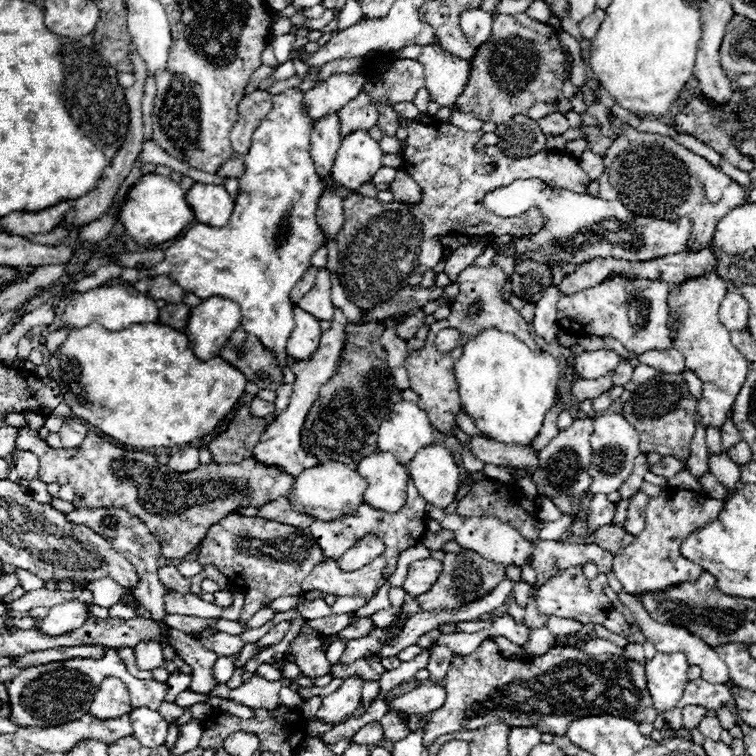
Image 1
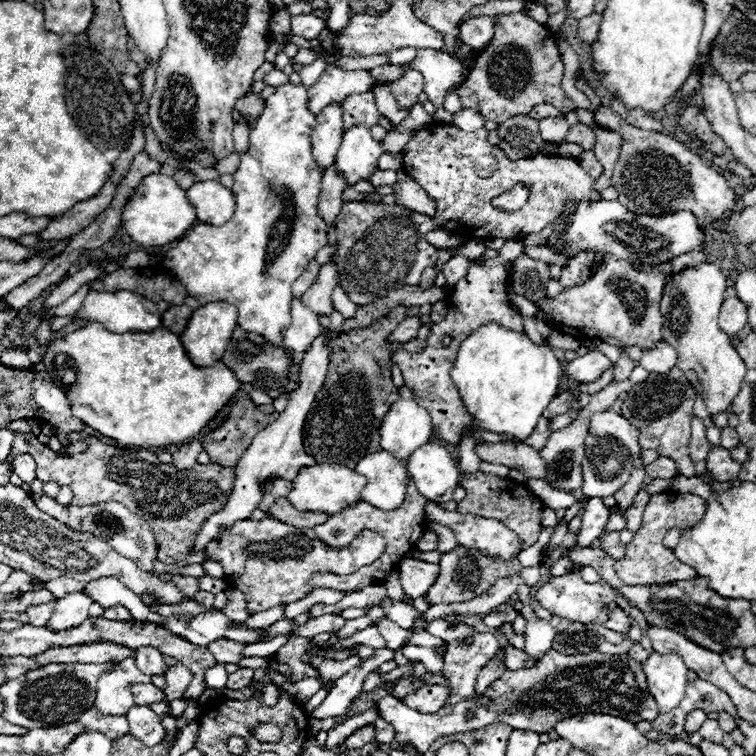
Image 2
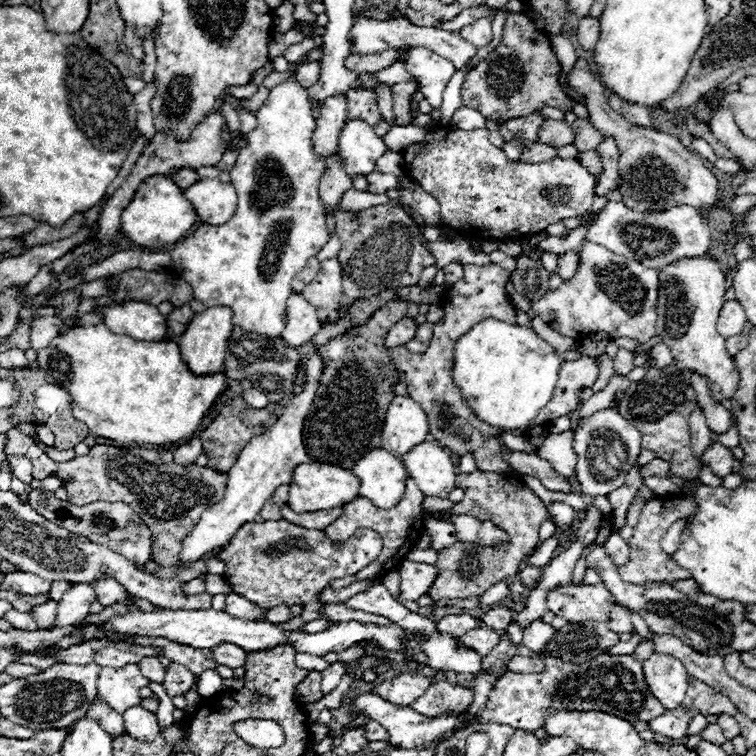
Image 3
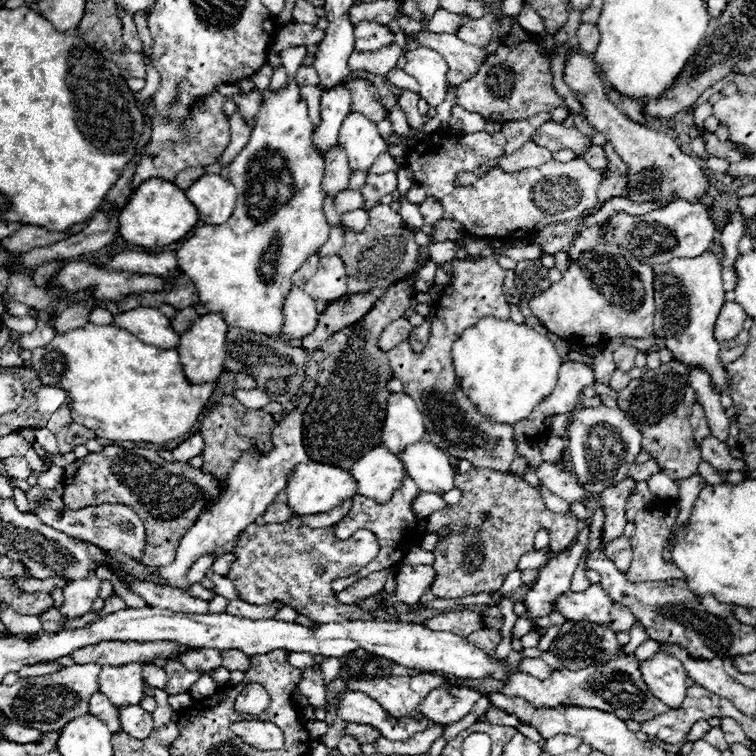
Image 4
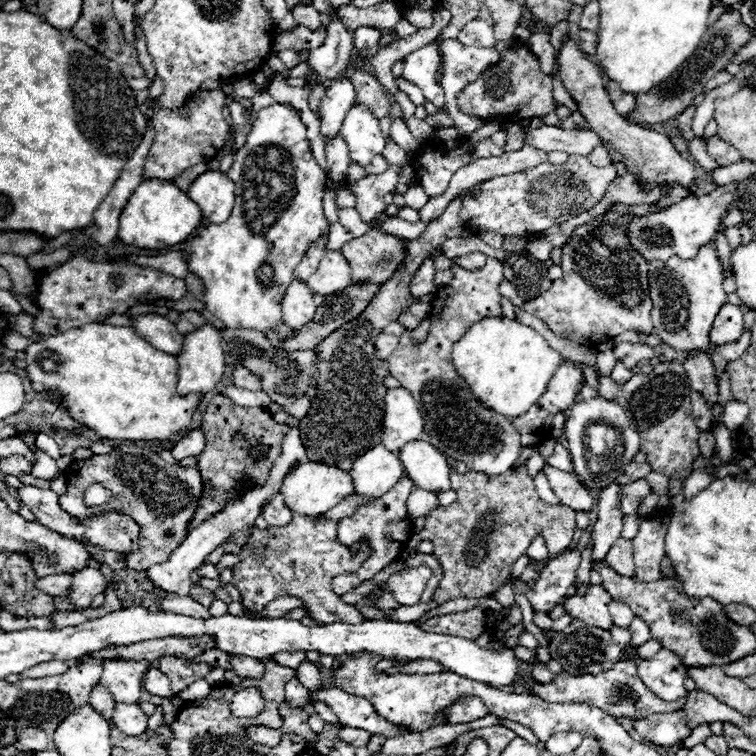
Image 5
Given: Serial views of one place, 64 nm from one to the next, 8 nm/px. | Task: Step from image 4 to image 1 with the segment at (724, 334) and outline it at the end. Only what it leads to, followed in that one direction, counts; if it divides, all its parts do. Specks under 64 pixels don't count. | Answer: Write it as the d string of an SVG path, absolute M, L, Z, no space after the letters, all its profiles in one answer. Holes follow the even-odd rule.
M728 292L726 298L722 300L722 310L720 310L720 322L726 326L726 330L744 330L748 326L748 314L750 306L746 298L738 292Z

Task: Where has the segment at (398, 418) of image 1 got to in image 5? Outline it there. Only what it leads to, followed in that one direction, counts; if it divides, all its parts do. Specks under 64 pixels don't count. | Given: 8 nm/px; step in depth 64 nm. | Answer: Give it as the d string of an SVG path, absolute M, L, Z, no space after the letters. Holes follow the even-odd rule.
M406 388L388 390L384 400L384 420L382 420L382 444L390 452L398 452L406 442L424 438L422 414L416 400Z

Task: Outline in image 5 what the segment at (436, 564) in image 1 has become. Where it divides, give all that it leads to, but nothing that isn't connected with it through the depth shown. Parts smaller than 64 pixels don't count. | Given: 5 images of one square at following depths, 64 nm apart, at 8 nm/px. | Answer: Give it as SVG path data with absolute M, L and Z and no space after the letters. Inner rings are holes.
M406 566L388 578L384 590L388 588L398 604L412 606L420 602L420 596L430 578L432 578L432 570L428 566L418 566L418 568Z

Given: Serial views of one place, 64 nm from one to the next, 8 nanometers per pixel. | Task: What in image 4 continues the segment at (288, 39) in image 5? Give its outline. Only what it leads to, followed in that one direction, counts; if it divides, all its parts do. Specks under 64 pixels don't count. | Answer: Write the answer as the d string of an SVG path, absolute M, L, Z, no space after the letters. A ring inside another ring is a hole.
M290 23L286 30L278 30L270 44L269 51L279 54L288 46L309 46L320 43L325 31L313 24Z

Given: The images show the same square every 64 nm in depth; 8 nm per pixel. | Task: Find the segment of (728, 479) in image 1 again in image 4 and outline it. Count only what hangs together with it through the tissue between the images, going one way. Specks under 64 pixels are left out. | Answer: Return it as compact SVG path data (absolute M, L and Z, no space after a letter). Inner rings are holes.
M714 436L702 440L700 452L702 452L702 460L712 464L718 472L730 472L730 470L742 470L744 468L744 464L730 454L730 448L724 442L716 440Z

